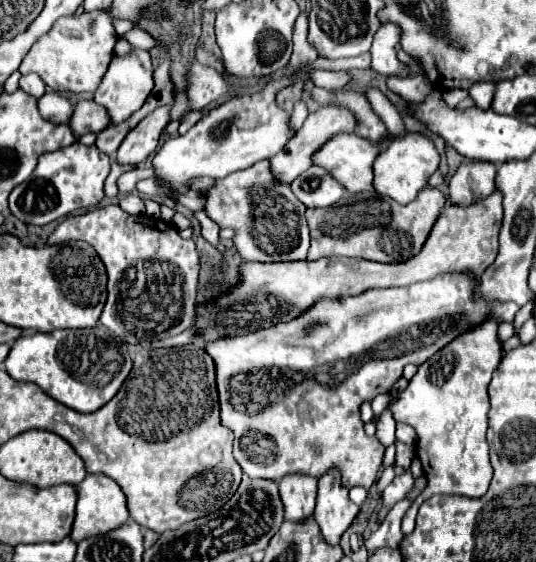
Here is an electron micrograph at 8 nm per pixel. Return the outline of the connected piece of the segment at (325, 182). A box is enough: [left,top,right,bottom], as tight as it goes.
[291,166,345,208]

